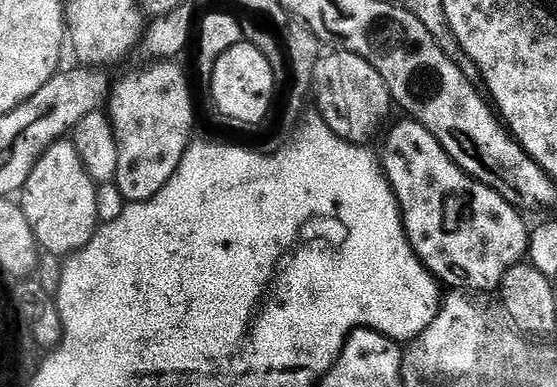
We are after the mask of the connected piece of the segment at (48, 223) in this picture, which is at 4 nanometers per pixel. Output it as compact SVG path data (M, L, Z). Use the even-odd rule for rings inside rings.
M63 138L47 148L20 193L23 214L27 216L43 253L54 258L69 258L82 251L100 227L96 214L97 193L73 142Z

